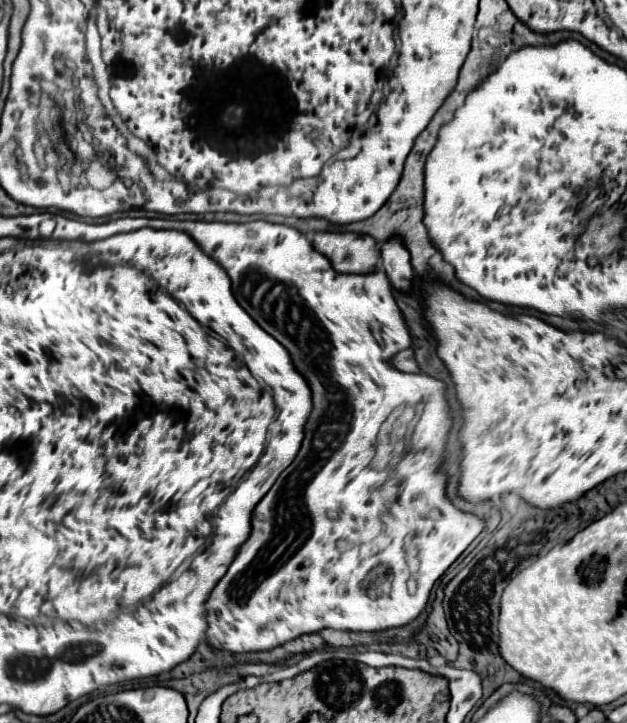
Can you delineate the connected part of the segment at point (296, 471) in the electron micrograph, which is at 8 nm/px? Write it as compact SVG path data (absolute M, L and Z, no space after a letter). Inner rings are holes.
M65 216L53 218L57 228L51 238L61 240L93 242L143 226L187 232L225 268L231 278L233 296L241 308L291 352L297 370L313 388L313 412L305 426L303 446L291 466L277 478L273 488L253 510L251 538L241 546L239 556L207 600L209 644L229 652L271 650L297 636L319 632L323 628L377 632L415 620L423 612L437 578L465 552L485 524L477 516L453 508L445 496L445 476L437 470L451 428L445 384L425 374L399 372L387 362L393 354L411 346L411 336L403 314L393 300L391 284L383 268L365 276L339 274L329 260L311 246L311 240L305 234L291 226L265 220L235 224L117 218L105 224L85 224ZM401 404L407 406L399 421L411 421L411 430L404 436L406 446L402 459L389 476L387 470L373 470L369 462L375 456L377 436L383 422Z

